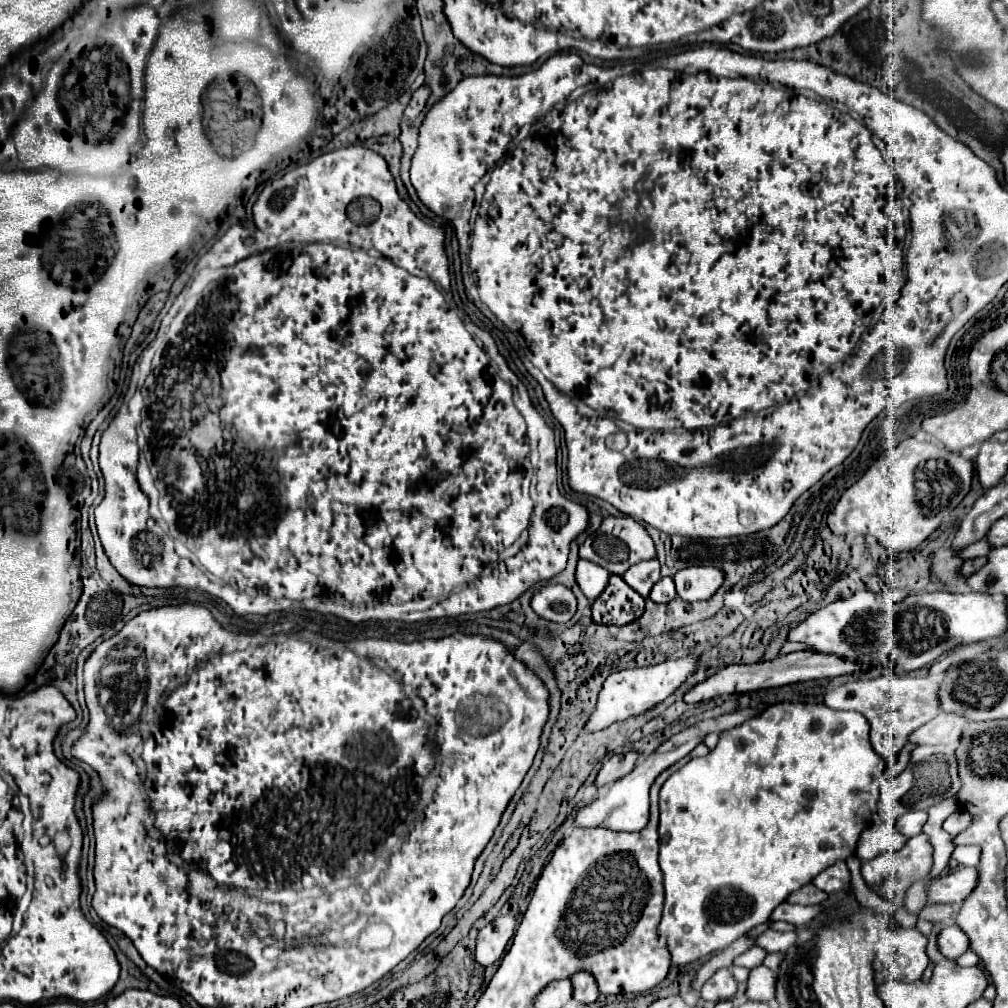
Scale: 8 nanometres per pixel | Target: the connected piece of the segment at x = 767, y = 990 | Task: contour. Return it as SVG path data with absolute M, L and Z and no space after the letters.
M764 964L750 970L746 982L746 998L758 1002L772 1002L774 994L776 994L776 974Z

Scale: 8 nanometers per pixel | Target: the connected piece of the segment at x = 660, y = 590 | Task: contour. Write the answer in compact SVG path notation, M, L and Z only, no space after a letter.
M662 578L660 582L656 582L656 586L652 588L652 594L650 594L650 598L654 602L662 602L662 604L670 602L674 596L676 596L676 588L674 588L672 578Z

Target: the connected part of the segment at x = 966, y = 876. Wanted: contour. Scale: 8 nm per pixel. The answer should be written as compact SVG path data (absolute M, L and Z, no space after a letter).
M960 867L942 878L932 880L928 902L932 904L962 904L976 888L978 868Z

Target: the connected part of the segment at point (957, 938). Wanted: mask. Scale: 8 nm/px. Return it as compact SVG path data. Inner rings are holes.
M956 924L944 926L938 934L938 948L946 958L956 960L968 950L968 936Z

